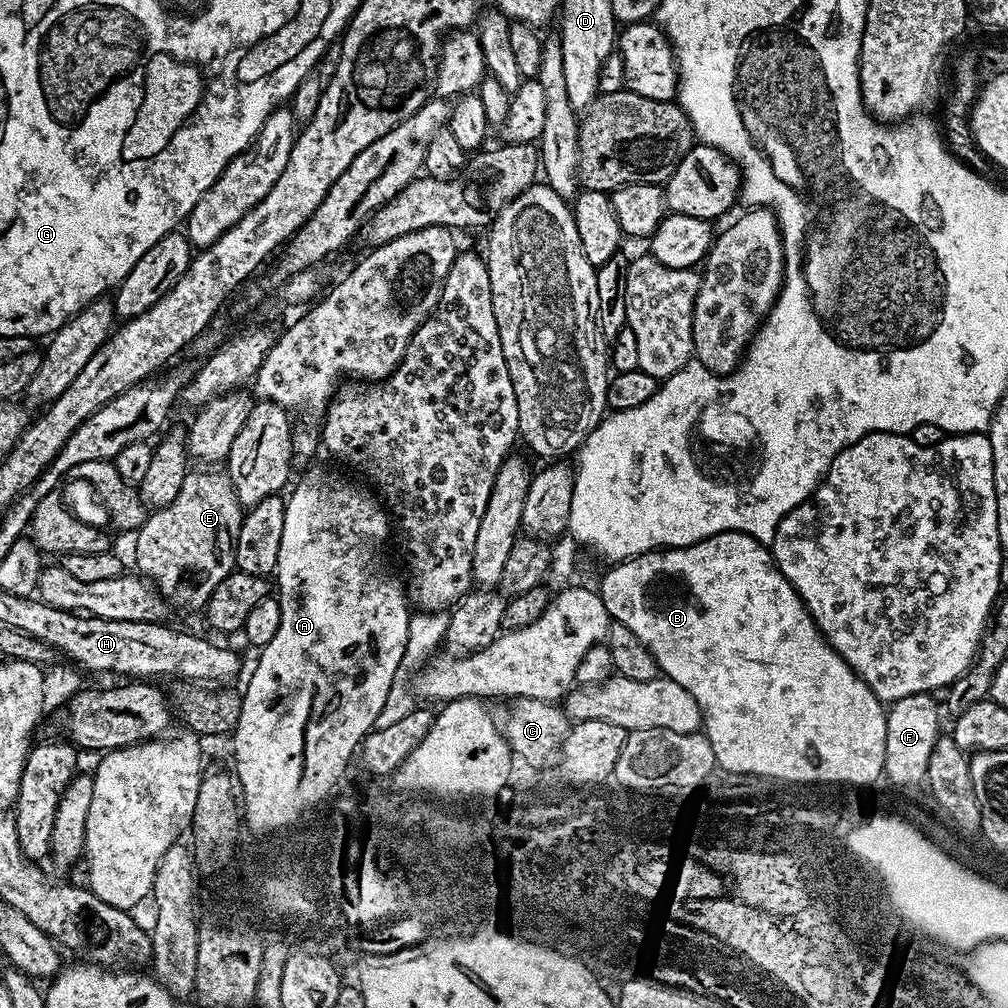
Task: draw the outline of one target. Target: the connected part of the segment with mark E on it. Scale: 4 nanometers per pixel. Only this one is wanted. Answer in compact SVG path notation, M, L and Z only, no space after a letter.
M189 471L178 496L165 508L155 509L134 536L135 571L150 580L173 609L203 609L208 596L214 594L214 586L234 571L236 562L240 499L227 471L200 471L204 472Z

